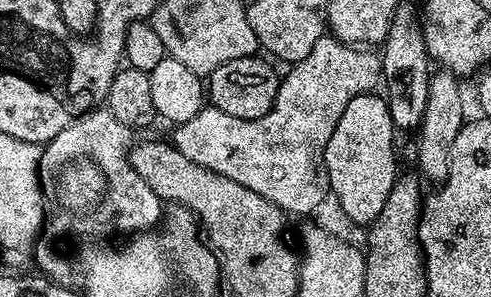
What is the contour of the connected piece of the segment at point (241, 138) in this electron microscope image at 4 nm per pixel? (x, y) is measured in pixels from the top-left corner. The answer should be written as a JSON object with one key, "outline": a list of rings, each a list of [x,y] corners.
{"outline":[[[326,35],[311,47],[307,59],[296,62],[289,74],[281,77],[281,86],[275,95],[275,103],[267,115],[259,119],[235,119],[235,115],[227,115],[223,111],[206,107],[187,123],[176,126],[172,130],[171,144],[187,159],[223,175],[227,179],[235,179],[235,183],[243,183],[243,187],[251,187],[255,195],[263,195],[263,199],[271,199],[286,214],[309,213],[317,209],[330,196],[329,176],[325,170],[325,152],[327,139],[331,139],[331,131],[335,131],[335,123],[339,123],[339,115],[347,111],[347,103],[358,97],[360,93],[372,93],[382,84],[381,58],[372,48],[348,45],[338,37]]]}

